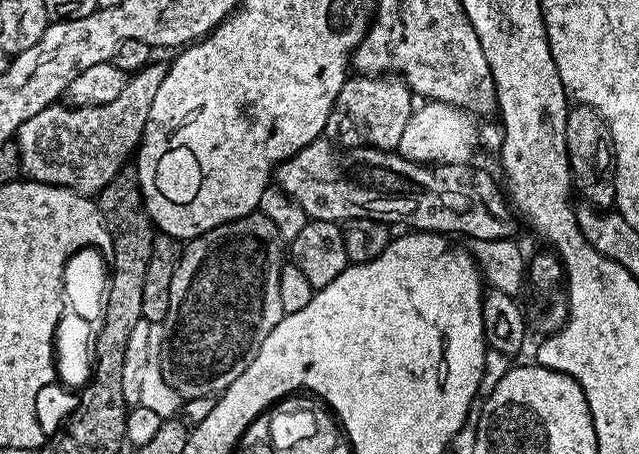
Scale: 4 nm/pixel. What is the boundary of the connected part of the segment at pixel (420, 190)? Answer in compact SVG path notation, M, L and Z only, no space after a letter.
M321 137L315 139L310 145L302 148L297 155L291 155L289 159L285 159L274 172L275 182L280 182L280 187L305 211L305 216L308 219L321 219L322 221L330 221L335 223L337 221L347 221L358 218L372 218L380 223L393 225L393 223L405 223L405 228L415 229L417 231L435 231L437 233L447 233L452 237L460 237L456 235L469 235L469 240L476 239L511 239L516 235L516 223L518 224L517 216L514 214L507 194L502 190L501 184L495 183L492 180L492 175L488 171L483 171L477 165L469 165L466 163L459 163L458 165L446 165L441 163L439 165L425 165L423 163L415 163L409 159L404 158L403 155L396 151L382 151L379 147L371 145L363 145L364 147L335 147L337 145L331 138Z

